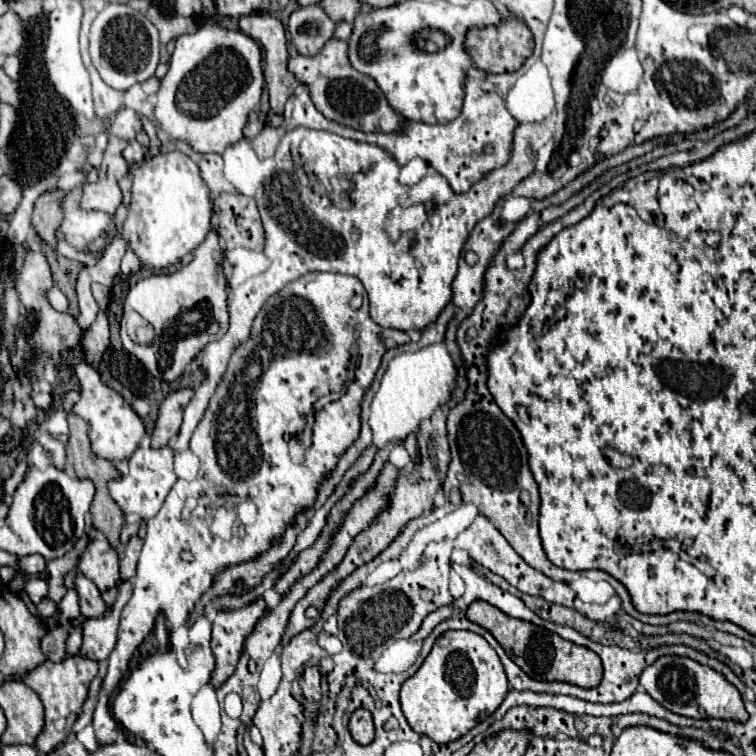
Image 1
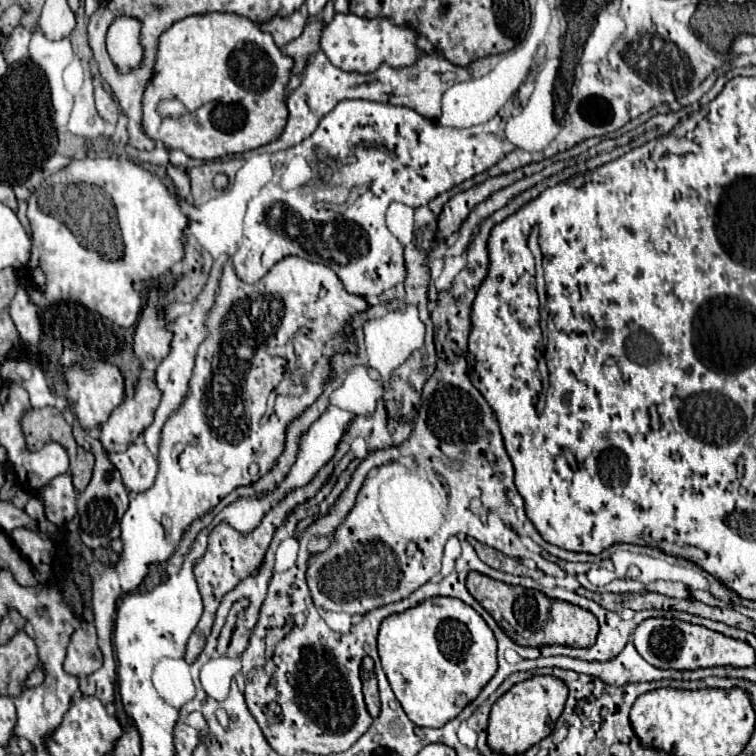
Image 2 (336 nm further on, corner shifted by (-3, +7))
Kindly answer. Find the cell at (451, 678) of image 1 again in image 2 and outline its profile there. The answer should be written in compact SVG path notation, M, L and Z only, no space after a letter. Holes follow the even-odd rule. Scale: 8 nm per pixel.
M435 596L401 614L387 616L381 622L377 644L397 700L409 720L423 728L441 728L453 720L497 672L493 630L459 598Z

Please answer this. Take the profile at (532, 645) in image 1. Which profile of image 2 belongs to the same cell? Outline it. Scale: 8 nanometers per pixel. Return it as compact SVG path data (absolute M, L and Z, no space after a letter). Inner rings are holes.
M469 572L467 576L469 594L495 618L499 628L523 646L545 646L545 644L565 644L575 648L589 648L595 644L599 624L597 618L571 602L547 598L539 590L529 590L523 586L511 586L493 580L481 572Z

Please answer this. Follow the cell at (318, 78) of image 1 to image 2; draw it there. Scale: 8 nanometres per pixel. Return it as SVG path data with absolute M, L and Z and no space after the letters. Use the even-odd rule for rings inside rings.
M295 10L291 16L273 16L271 20L259 24L261 30L267 30L279 48L285 48L287 42L295 40L307 24L307 18Z

